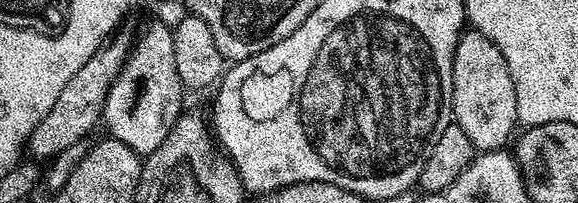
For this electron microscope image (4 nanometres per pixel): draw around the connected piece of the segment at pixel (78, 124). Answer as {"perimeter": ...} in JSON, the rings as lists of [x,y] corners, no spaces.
{"perimeter":[[[112,38],[105,42],[92,55],[90,62],[86,62],[86,66],[82,66],[82,70],[78,70],[78,74],[74,74],[70,82],[66,82],[62,94],[58,94],[58,102],[50,106],[50,114],[46,114],[46,118],[42,118],[38,126],[34,126],[26,145],[29,153],[32,151],[36,156],[51,158],[65,150],[66,146],[91,137],[92,127],[101,123],[110,86],[118,73],[124,69],[124,62],[130,55],[130,44],[116,39]]]}

